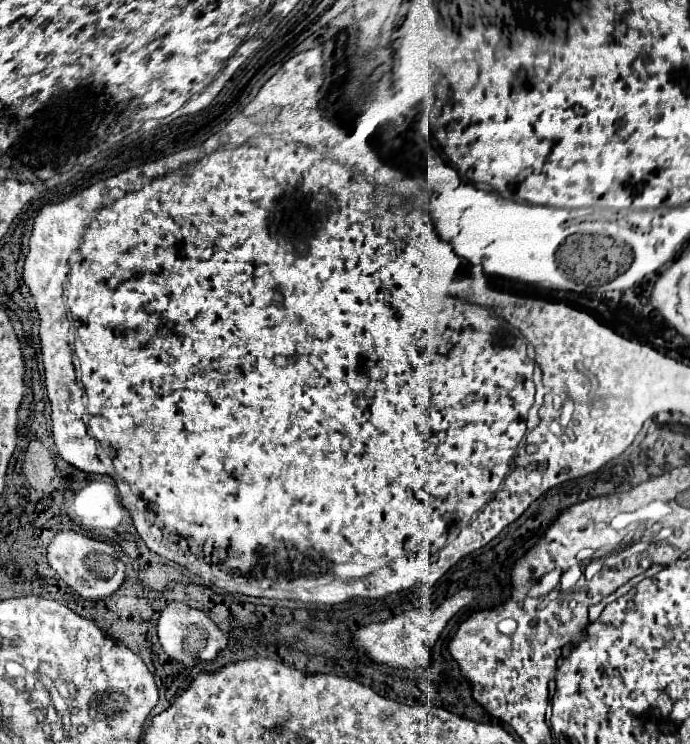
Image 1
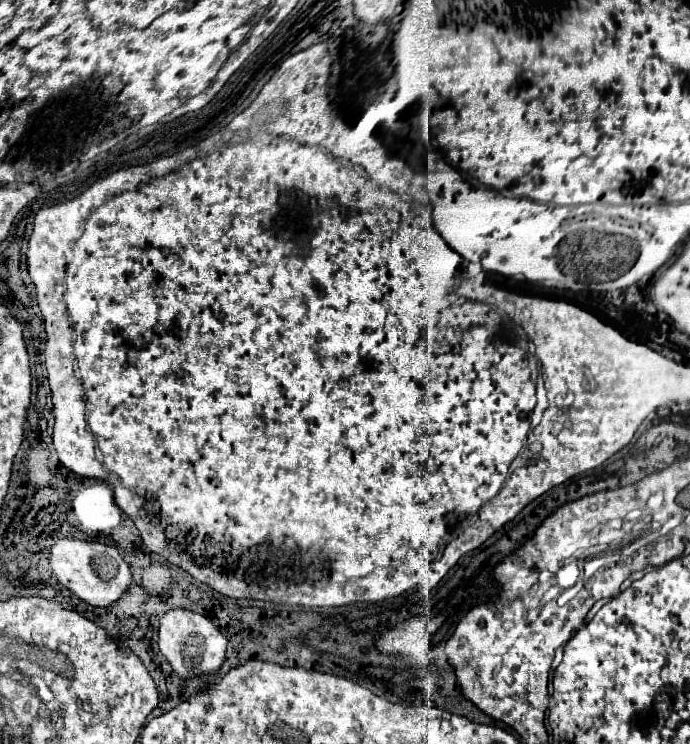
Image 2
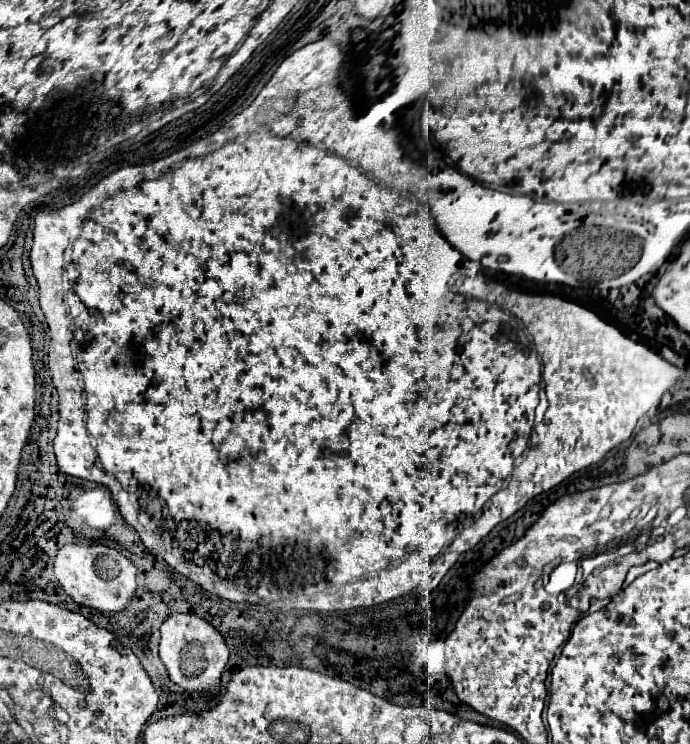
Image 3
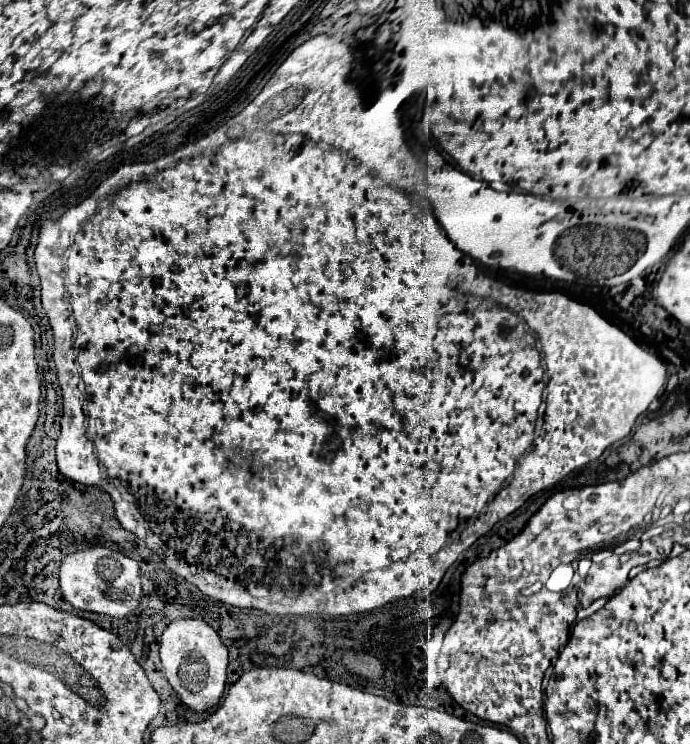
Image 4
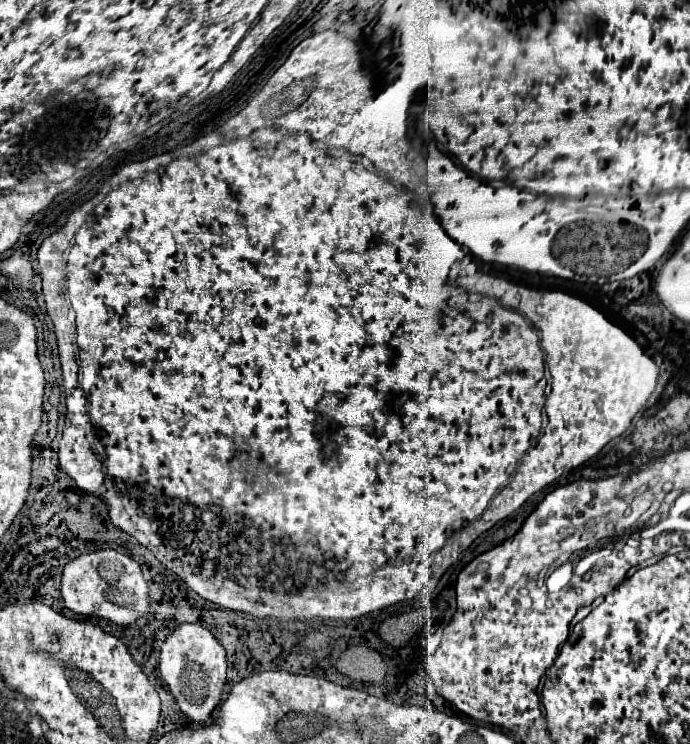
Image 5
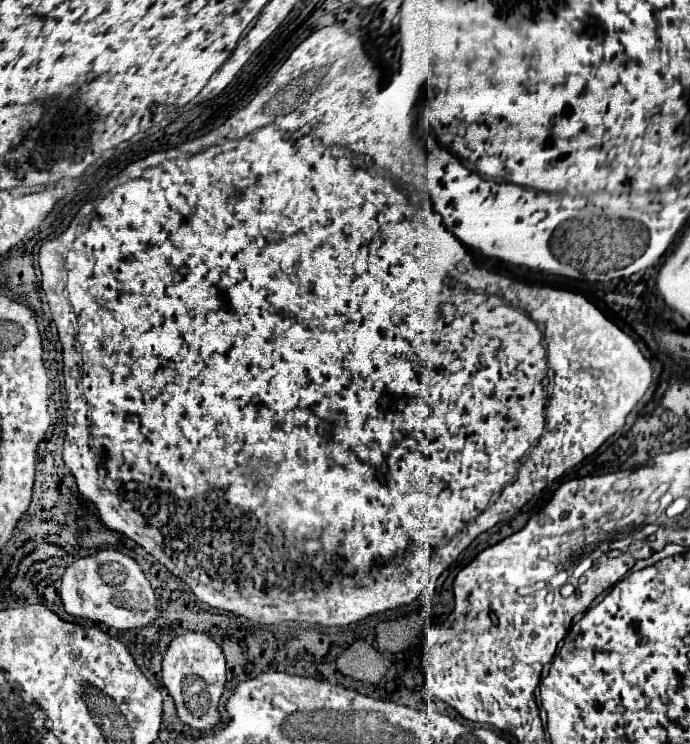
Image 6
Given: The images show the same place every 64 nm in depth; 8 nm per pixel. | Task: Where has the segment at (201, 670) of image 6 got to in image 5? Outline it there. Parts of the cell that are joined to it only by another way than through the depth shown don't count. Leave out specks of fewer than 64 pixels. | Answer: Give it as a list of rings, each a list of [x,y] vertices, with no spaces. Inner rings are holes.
[[[180,624],[162,644],[160,674],[168,684],[168,690],[174,694],[180,710],[196,722],[204,722],[220,702],[227,683],[227,668],[224,646],[202,624]]]

